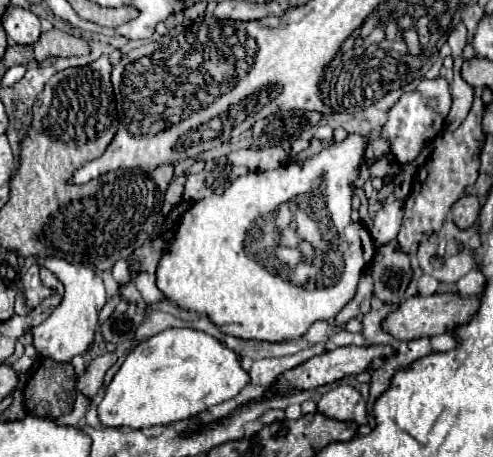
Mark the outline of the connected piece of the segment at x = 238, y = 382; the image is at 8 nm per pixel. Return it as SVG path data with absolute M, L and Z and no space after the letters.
M168 327L130 351L112 383L108 385L102 403L98 405L98 417L100 423L108 427L146 429L154 425L168 425L174 421L196 417L202 411L236 397L248 383L250 375L246 369L242 369L236 351L228 349L224 343L204 331L196 331L190 327Z

